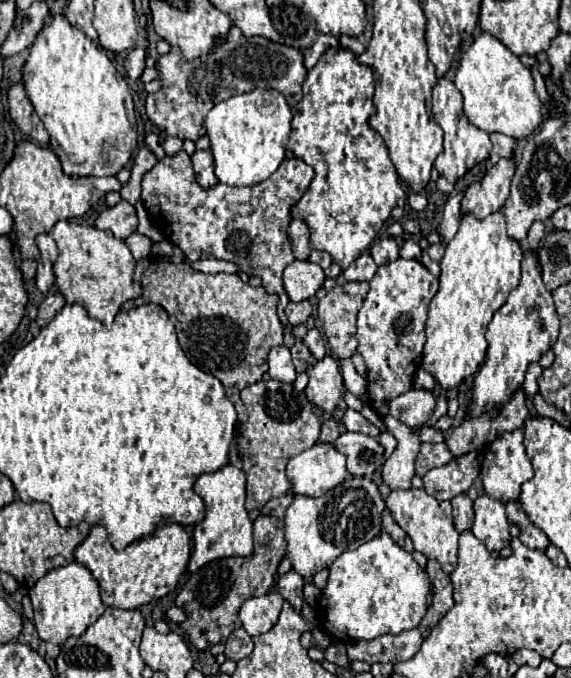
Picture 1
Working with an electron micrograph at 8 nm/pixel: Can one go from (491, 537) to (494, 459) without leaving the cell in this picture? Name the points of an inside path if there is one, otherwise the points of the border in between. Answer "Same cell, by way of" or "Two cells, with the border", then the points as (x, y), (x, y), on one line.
Two cells, with the border (485, 493), (491, 496), (491, 498), (499, 500), (499, 502), (502, 502), (505, 505)

